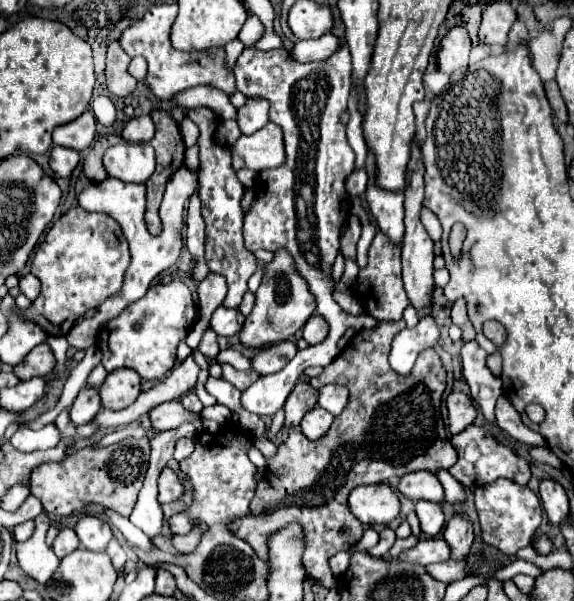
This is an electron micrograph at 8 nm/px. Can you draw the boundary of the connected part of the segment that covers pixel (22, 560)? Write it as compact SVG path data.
M40 514L36 516L34 520L36 528L34 528L34 534L16 546L16 552L18 552L18 564L20 568L30 576L34 578L36 582L42 582L46 584L48 580L52 580L52 574L58 570L60 566L60 558L52 552L52 548L46 546L44 538L46 538L46 530L50 526L50 520L46 514Z

